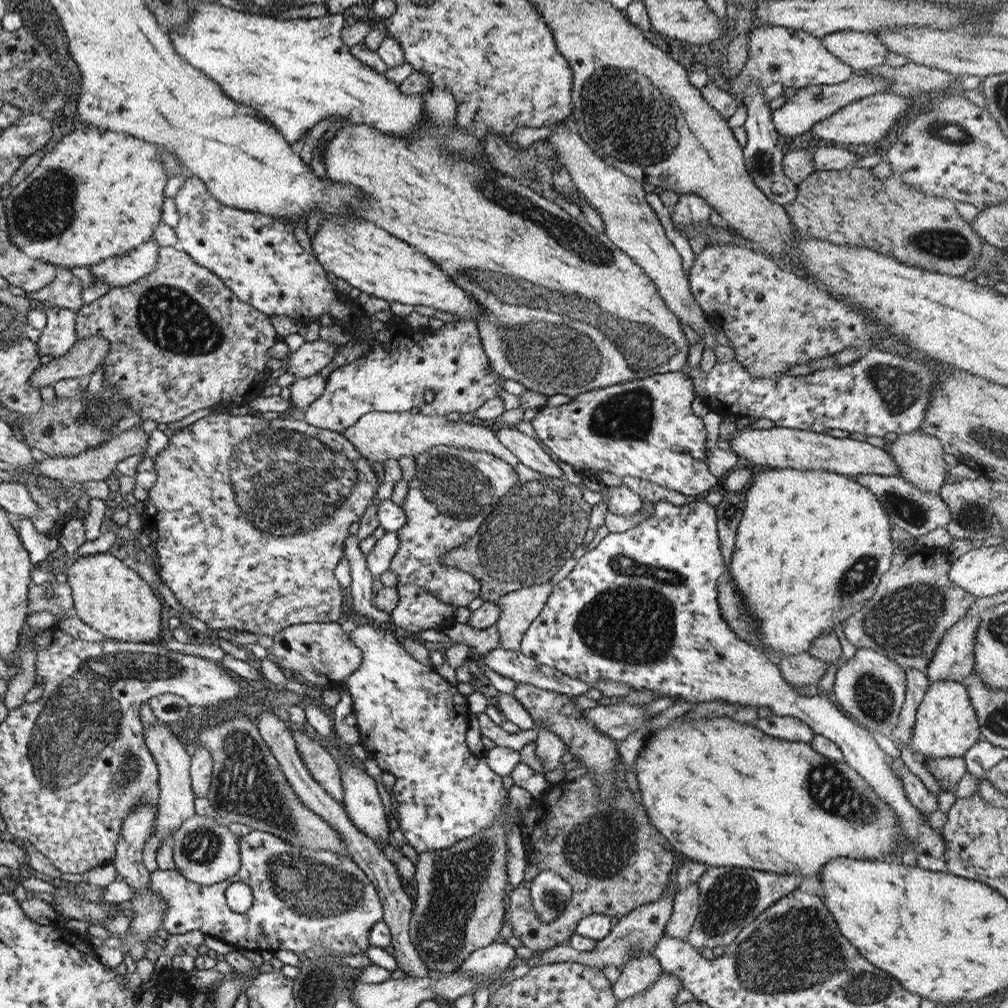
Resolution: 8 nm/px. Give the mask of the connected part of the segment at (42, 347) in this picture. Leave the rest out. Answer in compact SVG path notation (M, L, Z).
M54 305L46 310L46 316L48 317L46 328L36 342L38 355L48 355L53 358L65 355L78 338L76 334L77 312Z

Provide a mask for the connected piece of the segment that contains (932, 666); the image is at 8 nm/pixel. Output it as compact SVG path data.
M964 615L946 630L927 667L926 675L930 682L950 680L962 683L974 671L976 630L984 615Z

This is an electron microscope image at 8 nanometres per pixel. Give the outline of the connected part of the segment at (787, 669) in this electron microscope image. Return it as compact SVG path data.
M802 652L797 656L780 658L778 668L781 679L788 685L805 686L816 685L826 674L829 664L811 656L809 652Z

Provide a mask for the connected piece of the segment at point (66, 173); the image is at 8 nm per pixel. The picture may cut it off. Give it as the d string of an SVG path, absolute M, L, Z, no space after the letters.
M90 125L81 129L74 129L71 133L63 136L59 142L56 142L55 147L50 152L46 152L46 155L42 157L41 163L38 163L34 171L24 181L21 181L12 190L12 193L8 195L8 199L5 200L4 209L6 219L8 219L8 231L11 242L27 256L41 262L50 263L57 268L94 266L108 258L123 256L153 239L156 227L162 223L161 213L166 201L163 191L169 180L168 174L167 168L162 164L162 150L154 141L139 139L131 134L92 127Z

